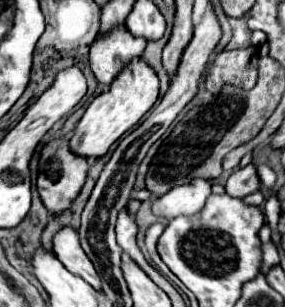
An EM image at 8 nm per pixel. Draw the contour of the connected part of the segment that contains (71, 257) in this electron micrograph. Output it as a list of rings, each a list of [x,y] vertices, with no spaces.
[[[64,226],[58,230],[58,234],[54,234],[54,252],[58,254],[58,260],[72,272],[78,274],[80,278],[84,278],[90,286],[94,286],[96,290],[100,290],[100,276],[96,272],[96,268],[92,266],[90,258],[86,256],[86,252],[80,246],[80,238],[78,232],[72,226]]]

